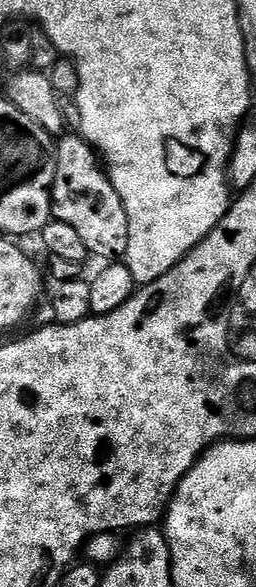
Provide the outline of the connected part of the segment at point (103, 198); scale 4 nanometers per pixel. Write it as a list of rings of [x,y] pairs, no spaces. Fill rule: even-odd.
[[[78,134],[66,136],[58,141],[55,150],[55,177],[51,187],[54,219],[73,226],[92,257],[118,257],[115,256],[118,252],[120,255],[127,251],[127,215],[121,198],[91,145]]]

